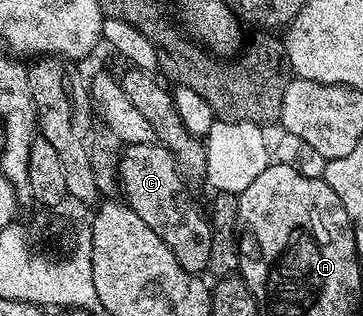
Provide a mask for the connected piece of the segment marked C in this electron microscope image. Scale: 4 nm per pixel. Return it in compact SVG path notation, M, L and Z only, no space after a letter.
M148 141L125 145L121 151L121 188L124 200L171 247L175 259L189 273L204 274L209 269L211 259L211 235L213 227L210 218L197 206L195 198L189 194L186 178L177 160L169 149L160 143Z

